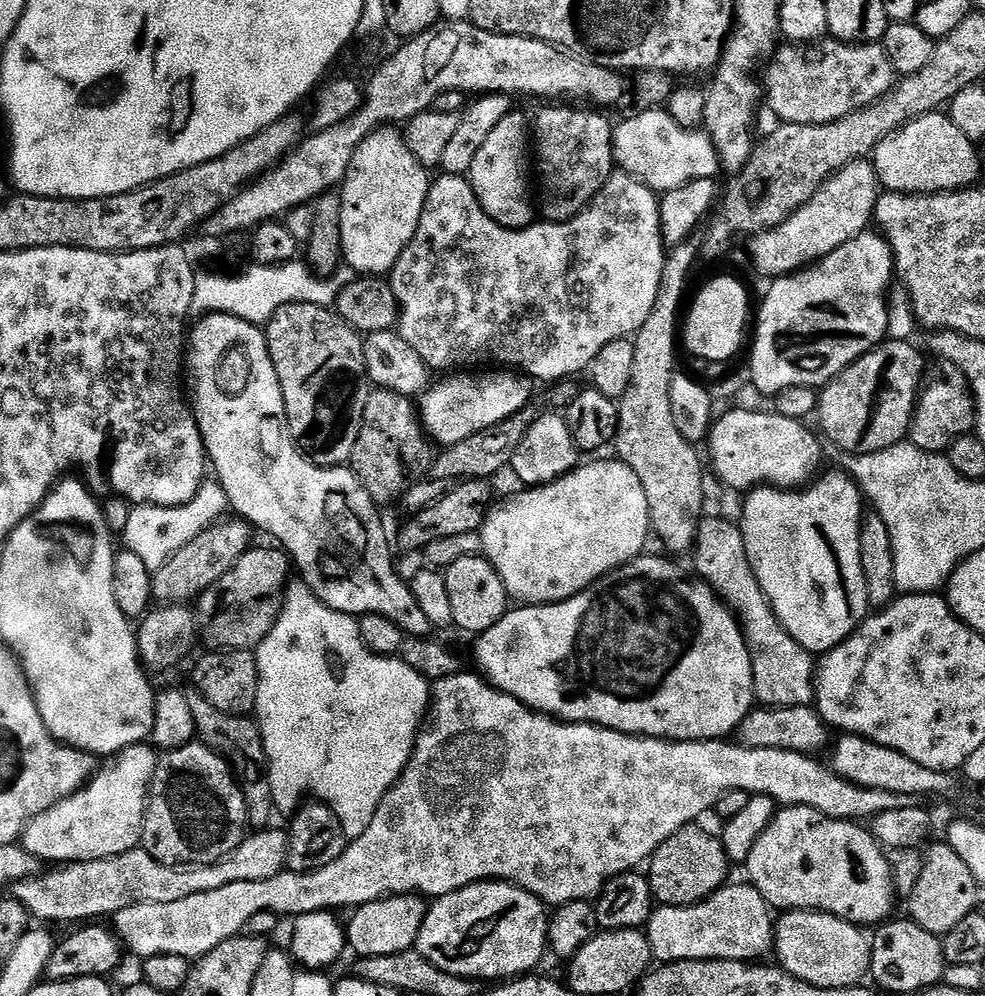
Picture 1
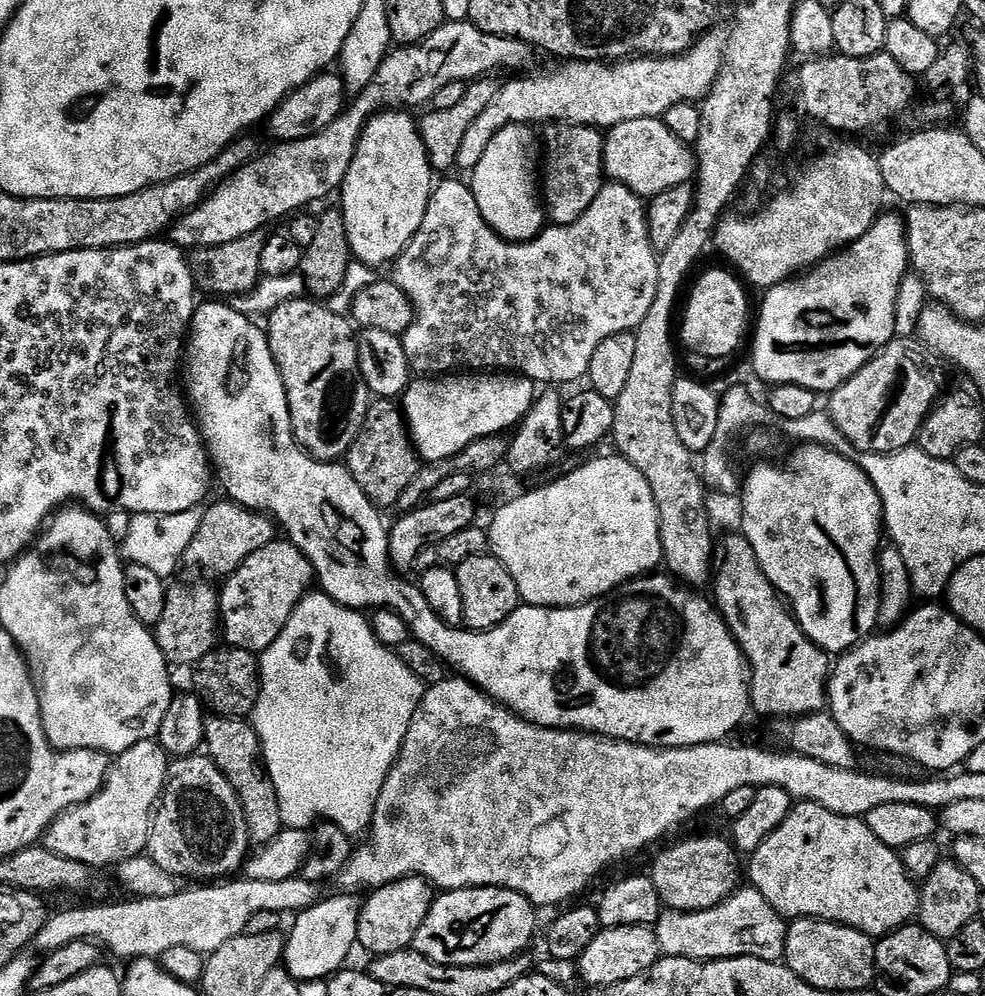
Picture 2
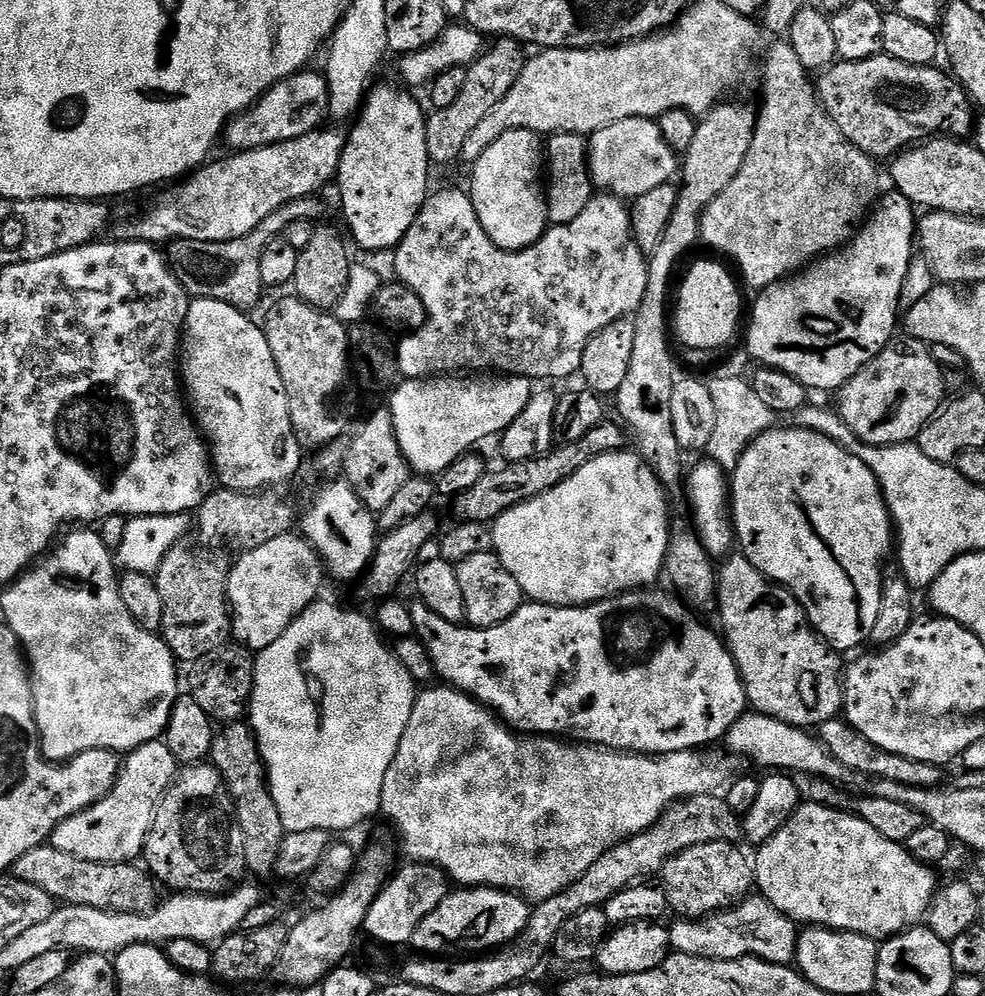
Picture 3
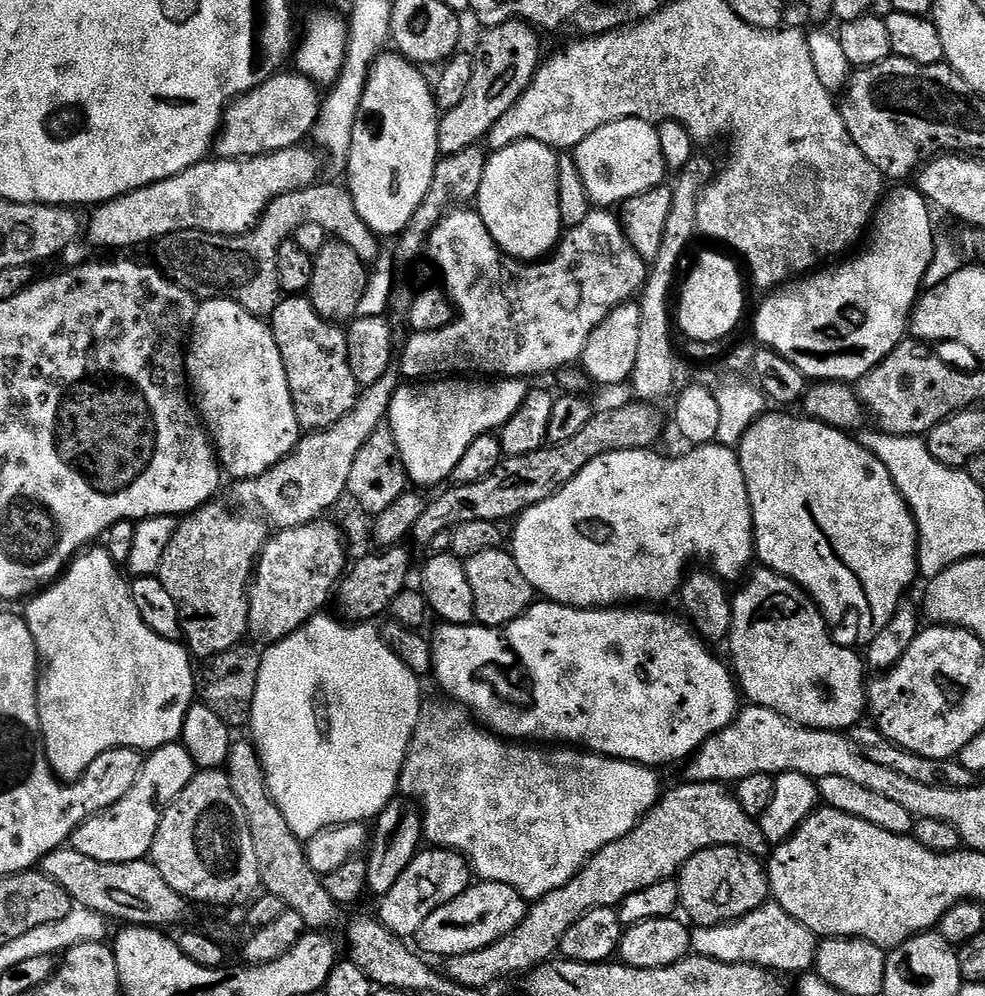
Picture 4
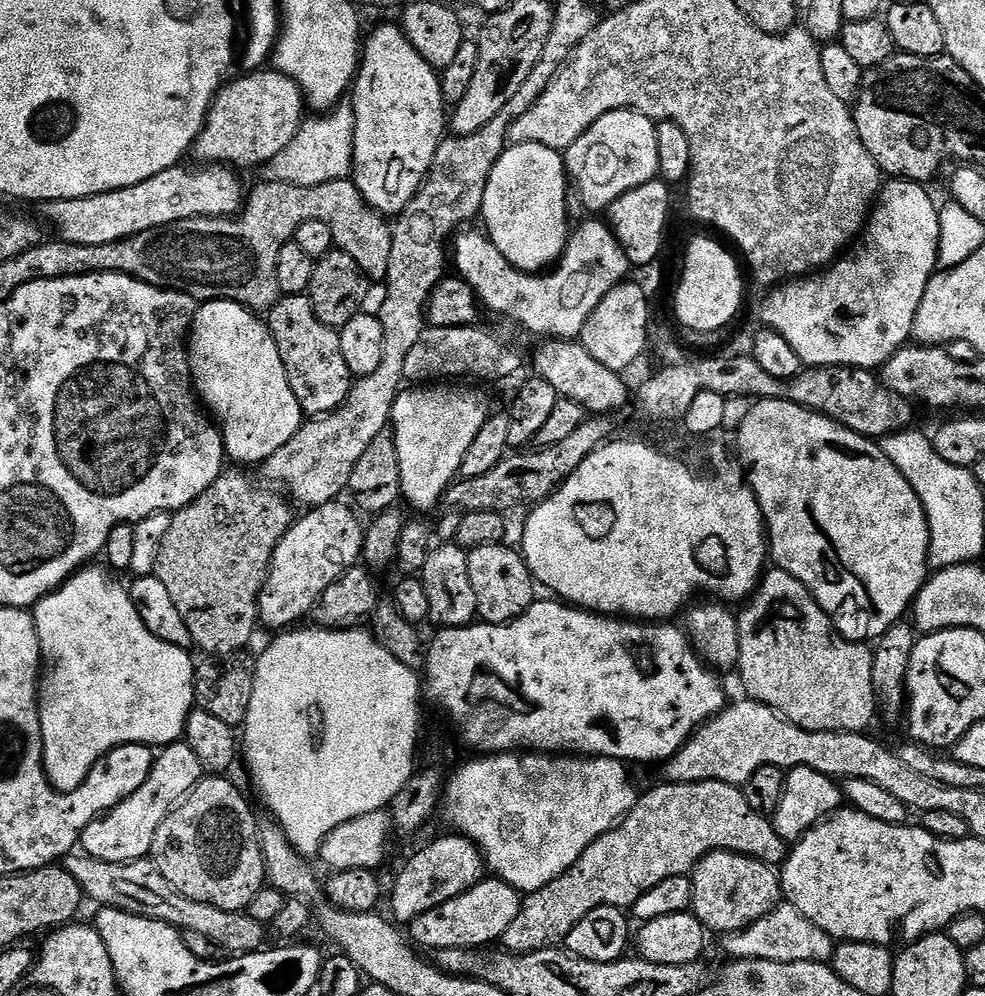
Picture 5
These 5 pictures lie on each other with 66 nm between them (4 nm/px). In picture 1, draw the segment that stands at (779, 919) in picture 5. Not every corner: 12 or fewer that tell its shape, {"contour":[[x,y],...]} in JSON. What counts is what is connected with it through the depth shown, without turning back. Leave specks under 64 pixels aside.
{"contour":[[725,883],[646,925],[659,963],[756,962],[777,921],[751,883]]}

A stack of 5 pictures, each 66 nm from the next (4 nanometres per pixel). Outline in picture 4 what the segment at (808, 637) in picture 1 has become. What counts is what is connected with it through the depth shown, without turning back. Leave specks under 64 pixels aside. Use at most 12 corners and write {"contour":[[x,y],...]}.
{"contour":[[765,411],[738,455],[754,556],[863,649],[918,580],[890,470]]}

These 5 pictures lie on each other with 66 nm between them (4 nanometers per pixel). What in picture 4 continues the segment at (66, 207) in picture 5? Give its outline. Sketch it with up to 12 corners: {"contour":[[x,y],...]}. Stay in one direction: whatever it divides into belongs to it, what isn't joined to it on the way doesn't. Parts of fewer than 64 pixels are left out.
{"contour":[[315,147],[205,158],[86,216],[96,248],[240,236],[317,183]]}

